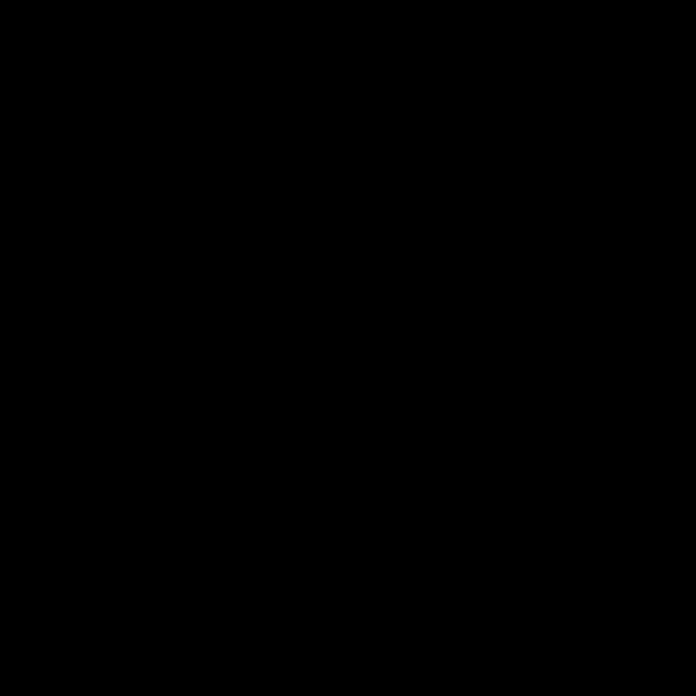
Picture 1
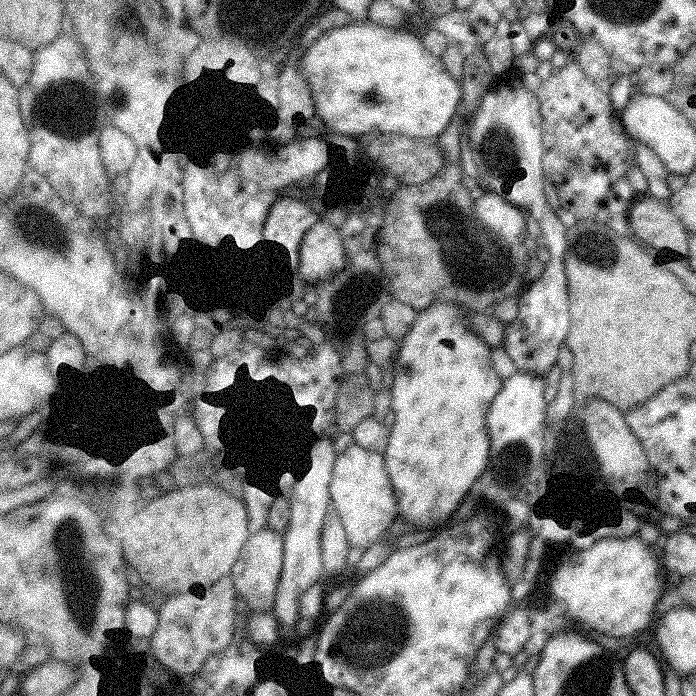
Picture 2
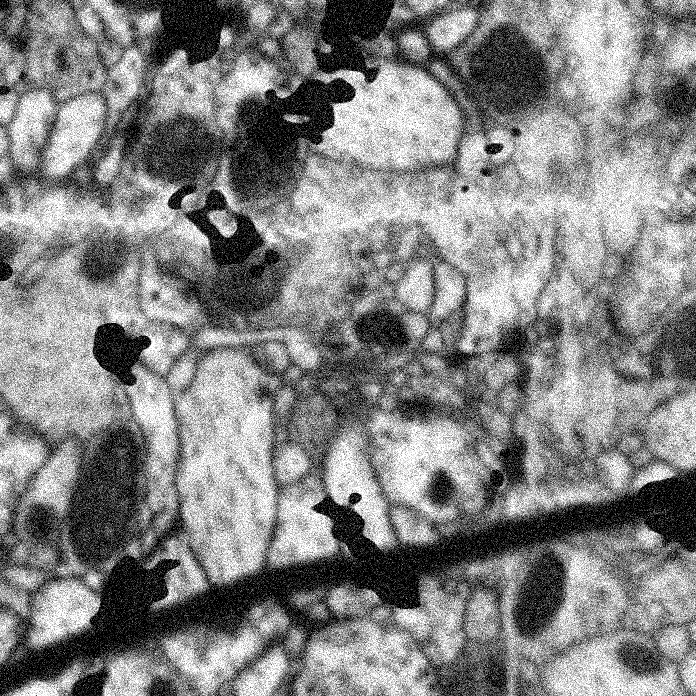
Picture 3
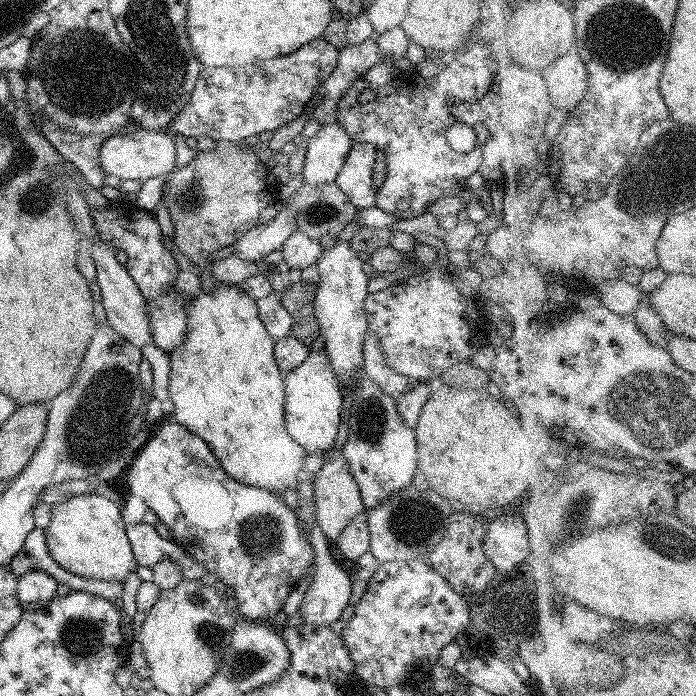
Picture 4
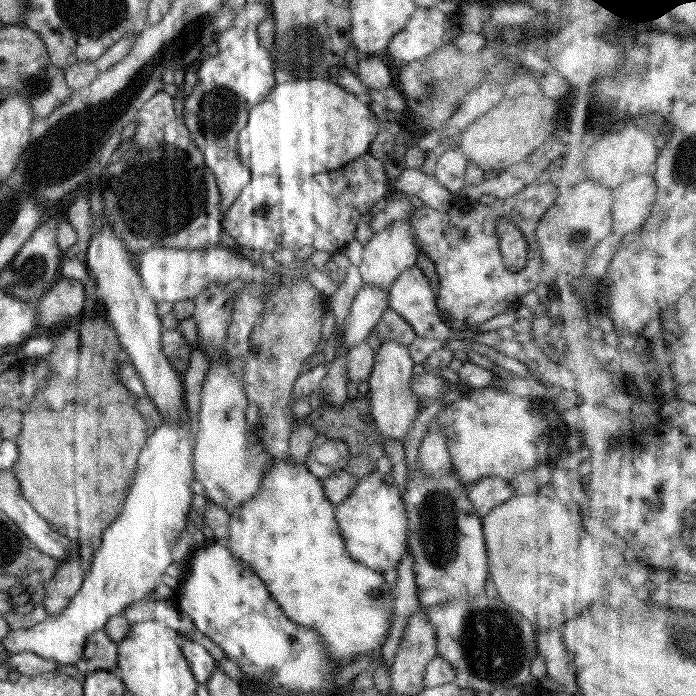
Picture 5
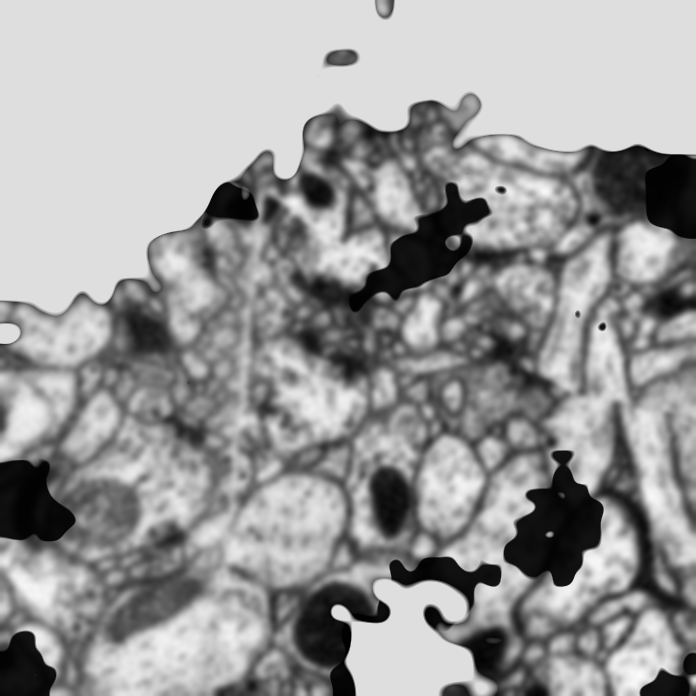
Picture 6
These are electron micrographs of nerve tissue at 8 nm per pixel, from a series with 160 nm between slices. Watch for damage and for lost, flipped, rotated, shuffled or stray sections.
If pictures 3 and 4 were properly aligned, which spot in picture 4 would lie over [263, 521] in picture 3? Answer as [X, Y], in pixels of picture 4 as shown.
[269, 404]

